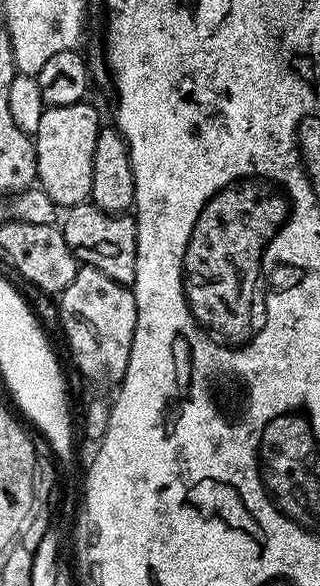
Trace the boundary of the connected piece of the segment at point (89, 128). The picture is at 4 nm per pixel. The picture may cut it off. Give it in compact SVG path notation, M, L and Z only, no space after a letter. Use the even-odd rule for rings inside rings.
M93 105L45 107L34 135L38 186L61 209L85 203L90 197L90 178L94 170L94 142L102 127L102 117Z

